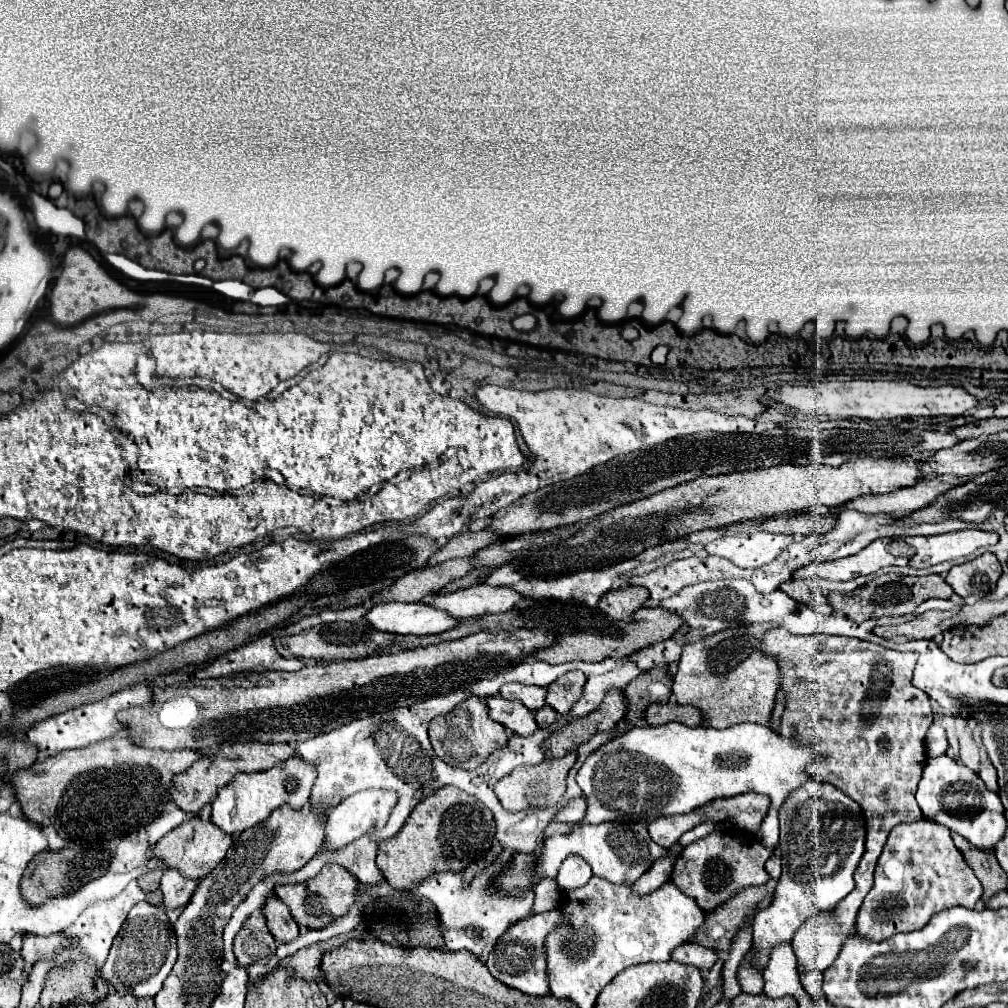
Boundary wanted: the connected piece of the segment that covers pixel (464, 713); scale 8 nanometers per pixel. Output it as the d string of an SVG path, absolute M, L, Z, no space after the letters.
M469 696L465 702L455 706L449 714L437 716L429 722L429 740L435 750L435 754L447 762L449 766L473 770L481 762L487 760L487 756L493 752L493 748L503 748L507 744L507 730L489 718L485 702L481 702L477 696Z

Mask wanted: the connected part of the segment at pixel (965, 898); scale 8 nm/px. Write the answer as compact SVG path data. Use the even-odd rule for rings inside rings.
M917 820L911 824L897 824L889 840L885 844L885 850L877 862L877 876L873 882L873 888L865 896L865 902L861 906L861 912L857 914L855 922L855 932L859 936L871 938L871 940L887 940L895 934L901 932L913 932L921 930L933 914L953 908L953 906L963 906L963 908L975 908L977 902L983 896L983 886L965 862L963 854L955 848L949 830L937 822L931 820Z

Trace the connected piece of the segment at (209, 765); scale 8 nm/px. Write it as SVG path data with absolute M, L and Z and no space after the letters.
M235 742L235 744L221 744L219 748L211 750L207 756L201 756L193 766L189 766L179 776L173 776L169 792L171 800L183 808L185 812L197 814L205 804L211 804L217 796L217 788L229 784L235 774L239 772L259 772L269 770L275 762L287 760L289 756L295 756L293 748L289 744L257 744L257 742Z

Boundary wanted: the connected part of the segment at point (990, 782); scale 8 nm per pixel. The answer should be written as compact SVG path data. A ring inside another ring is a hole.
M983 760L979 764L979 776L987 788L993 788L993 792L997 792L997 774L995 774L995 768L989 760Z

